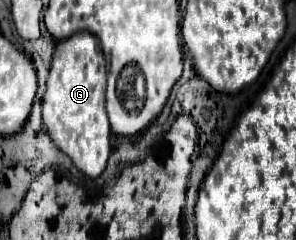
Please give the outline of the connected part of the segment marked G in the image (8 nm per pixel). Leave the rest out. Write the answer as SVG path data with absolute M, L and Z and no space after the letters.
M77 32L61 40L55 48L47 90L43 94L43 124L53 144L65 152L71 162L89 178L97 178L111 154L111 128L105 112L107 64L99 42L89 32Z

